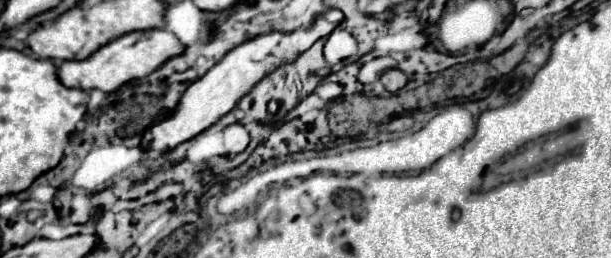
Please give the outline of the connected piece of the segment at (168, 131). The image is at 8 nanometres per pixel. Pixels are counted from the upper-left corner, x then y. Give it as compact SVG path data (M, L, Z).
M281 32L263 34L263 36L257 36L255 40L247 40L241 46L227 52L221 62L217 62L203 78L195 80L185 90L185 94L183 94L183 98L181 98L181 102L179 102L179 106L177 106L177 110L171 118L149 128L151 142L149 142L149 138L143 136L145 142L141 142L141 146L153 148L153 150L159 150L159 152L173 150L181 142L195 138L197 134L201 134L203 130L213 126L219 118L223 118L227 112L231 112L237 106L237 102L245 94L249 94L253 90L253 86L263 76L271 74L275 68L279 68L283 64L293 62L299 56L299 50L291 50L287 44L279 44L281 36L283 36Z

